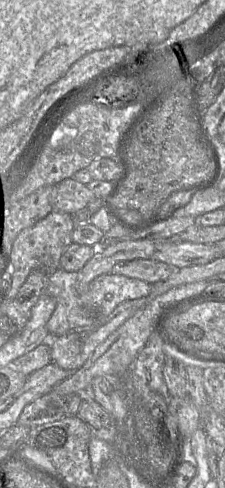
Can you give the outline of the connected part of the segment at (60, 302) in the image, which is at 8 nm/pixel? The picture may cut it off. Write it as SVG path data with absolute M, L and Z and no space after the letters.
M62 269L47 275L46 293L57 300L56 307L46 325L51 338L59 338L72 330L104 322L120 303L146 297L152 287L152 284L142 280L108 273L94 279L87 291L79 294L76 290L77 279L77 272L68 272Z

